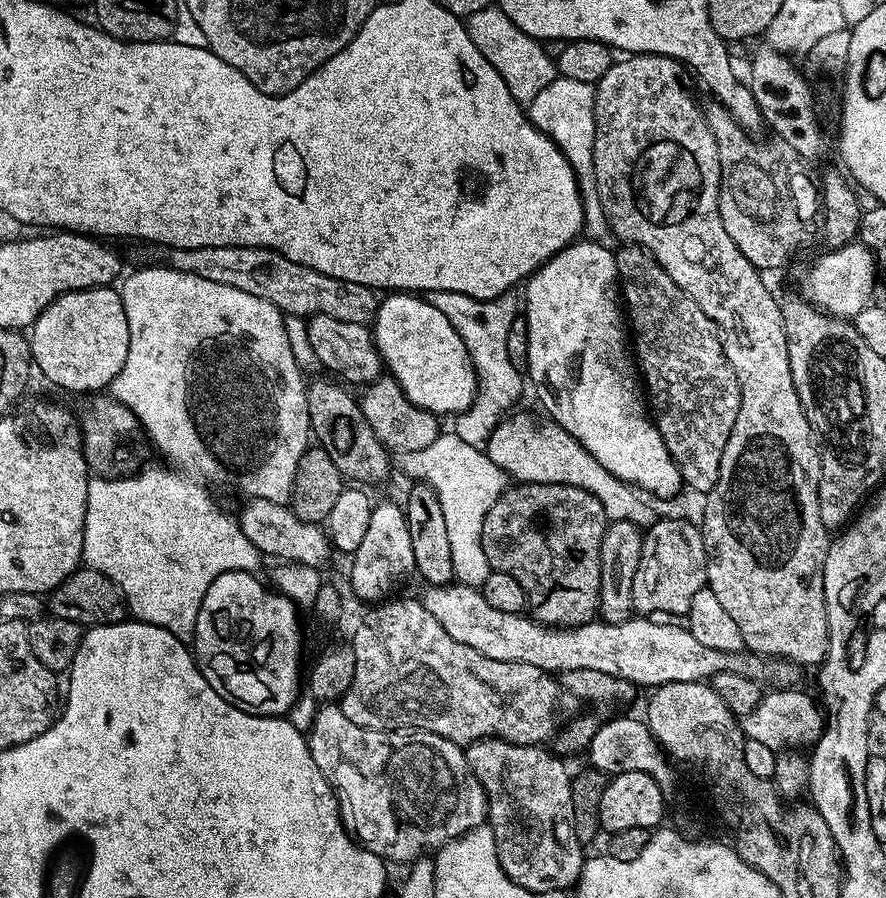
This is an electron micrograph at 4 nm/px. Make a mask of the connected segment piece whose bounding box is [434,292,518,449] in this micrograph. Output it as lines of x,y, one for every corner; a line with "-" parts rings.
437,292
434,303
446,318
450,318
450,326
458,330
458,338
466,342
466,350
472,359
476,371
476,397
465,412
455,417
454,434
462,438
470,446
483,449
500,421
517,407
516,376
518,370
514,362
510,362
510,354
506,354
506,334
510,334
510,326
518,315
515,295
505,294
497,300
479,300
470,298
465,292

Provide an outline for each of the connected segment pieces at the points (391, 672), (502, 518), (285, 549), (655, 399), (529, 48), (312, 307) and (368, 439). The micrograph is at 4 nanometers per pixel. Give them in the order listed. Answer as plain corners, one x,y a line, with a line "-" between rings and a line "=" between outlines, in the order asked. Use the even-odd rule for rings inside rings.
389,598
377,603
373,607
376,608
373,612
365,611
364,620
358,626
358,632
350,639
355,659
354,678
353,682
350,683
350,688
338,701
340,709
346,714
346,718
350,718
350,722
358,722
358,726
366,726
383,732
399,732
401,730
429,732
430,734
438,734
442,738
461,746
467,746
473,744
476,740
487,740
489,738
505,740
511,744
540,746
551,741
557,735
556,707
560,704
562,688
555,675
542,671
538,666
526,666
522,662
498,662
494,658
486,658
486,654
478,654
478,650
474,650
470,646
462,646
462,642
454,642
454,638
450,638
450,634
446,634
442,622
438,622
438,618
434,618
434,614
430,614
419,599
396,599
=
516,482
505,488
504,493
498,498
498,502
494,502
494,506
490,506
490,510
486,514
486,522
482,522
482,550
486,550
486,564
491,571
510,574
510,578
514,578
518,582
518,586
522,586
526,597
526,604
530,609
530,615
533,620
537,620
539,624
549,626
577,628
583,624
593,623
597,619
600,610
600,551
602,550
604,532
607,531
609,523
610,521
606,511
603,510
603,506
598,498
584,489
578,489
572,485
526,484
=
259,498
249,499
247,503
248,505
238,512
240,529
265,557
273,556
273,561
276,562
295,562
320,568
327,562
328,555
333,554
334,548
329,543
327,531
319,524
302,522
302,518
294,515
288,504
=
624,246
616,252
616,274
622,289
622,304
634,341
634,360
646,389
646,400
656,429
666,442
666,450
674,458
681,481
694,491
706,494
718,482
722,450
730,438
736,408
724,400
724,384
732,384
732,367
720,342
720,333
710,317
703,312
684,289
669,278
666,270
643,248
=
493,6
486,10
478,10
478,14
467,17
466,30
474,46
482,50
482,58
486,58
486,62
490,62
490,66
494,66
498,74
502,74
502,82
508,83
510,94
514,94
519,104
525,106
531,104
533,96
539,94
541,90
546,90
548,81
556,79
557,61
553,53
548,53
544,49
547,47
541,41
518,30
518,26
514,26
514,22
506,18
501,8
=
206,246
205,248
167,249
167,267
198,274
198,278
210,278
210,282
222,282
222,286
234,286
254,294
254,298
266,298
288,316
307,318
318,314
330,314
341,322
371,325
376,319
378,292
358,282
346,282
330,278
310,266
290,262
282,254
269,248
239,248
238,246
=
332,378
316,380
307,385
308,427
315,443
330,454
334,466
344,475
345,481
360,486
380,484
388,476
389,449
379,440
371,429
360,408
357,397
347,392
343,383
-
336,383
336,384
335,384
-
344,388
345,389
344,389

